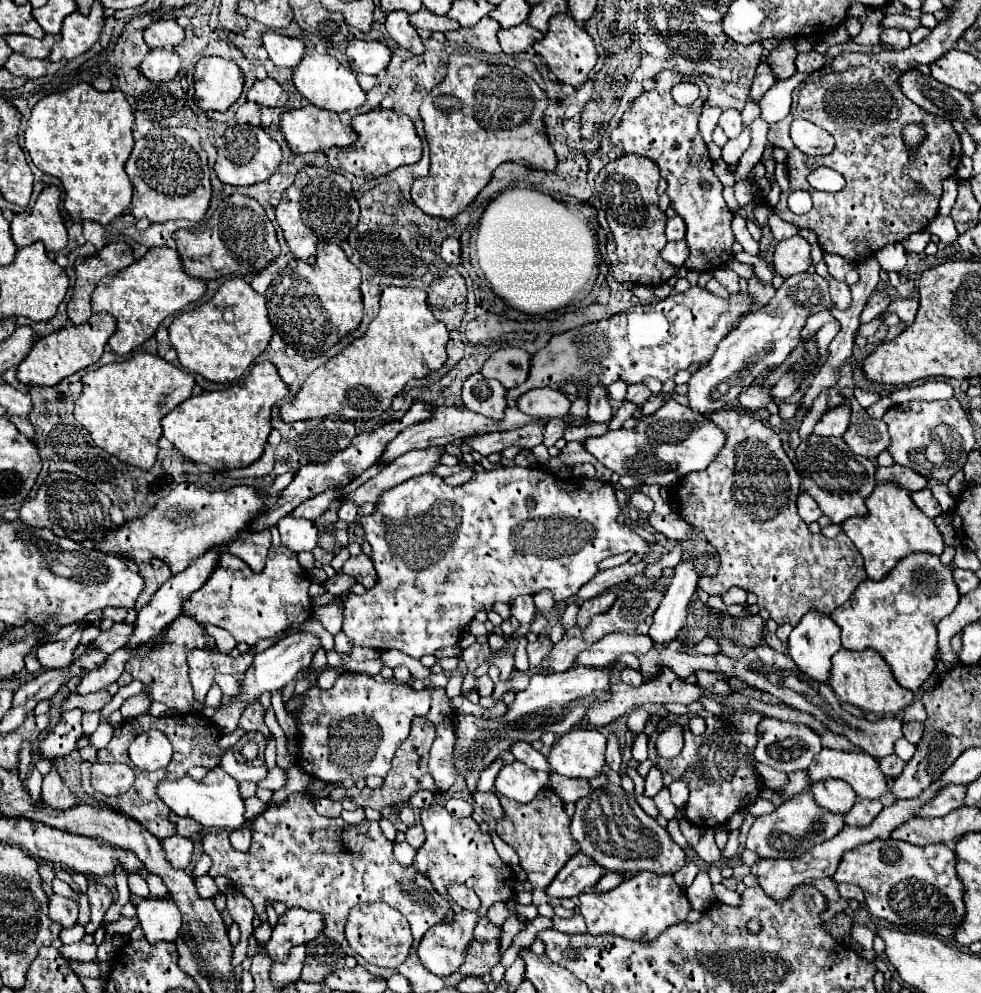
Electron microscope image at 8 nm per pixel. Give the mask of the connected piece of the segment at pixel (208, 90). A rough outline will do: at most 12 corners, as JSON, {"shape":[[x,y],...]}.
{"shape":[[231,59],[195,65],[195,97],[203,111],[227,111],[243,91]]}

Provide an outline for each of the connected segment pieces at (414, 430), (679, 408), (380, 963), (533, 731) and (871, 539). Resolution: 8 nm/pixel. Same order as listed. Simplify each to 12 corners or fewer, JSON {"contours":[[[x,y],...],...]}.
{"contours":[[[435,407],[385,447],[377,465],[413,449],[443,447],[475,433],[509,431],[533,421],[507,407],[489,421],[461,407]],[[677,401],[585,441],[619,475],[663,487],[705,469],[725,431]],[[385,903],[349,911],[345,939],[365,961],[397,967],[411,929]],[[613,671],[533,675],[505,715],[455,717],[453,765],[483,771],[513,743],[569,733]],[[891,483],[873,489],[869,515],[843,531],[881,581],[909,553],[937,557],[933,519]]]}

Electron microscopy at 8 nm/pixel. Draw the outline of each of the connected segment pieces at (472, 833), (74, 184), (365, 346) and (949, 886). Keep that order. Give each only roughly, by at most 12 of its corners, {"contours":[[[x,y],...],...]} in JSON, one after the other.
{"contours":[[[421,811],[413,865],[443,897],[473,889],[479,917],[515,897],[517,877],[471,817]],[[121,91],[35,103],[25,147],[73,221],[129,207],[135,143]],[[385,287],[367,333],[283,403],[285,423],[371,419],[447,361],[421,289]],[[875,839],[833,881],[869,913],[951,941],[965,915],[955,853]]]}

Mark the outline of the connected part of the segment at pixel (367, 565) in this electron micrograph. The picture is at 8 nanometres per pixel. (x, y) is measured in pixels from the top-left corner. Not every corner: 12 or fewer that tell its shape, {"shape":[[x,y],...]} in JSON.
{"shape":[[363,551],[343,563],[341,571],[373,587],[377,579],[369,555]]}

